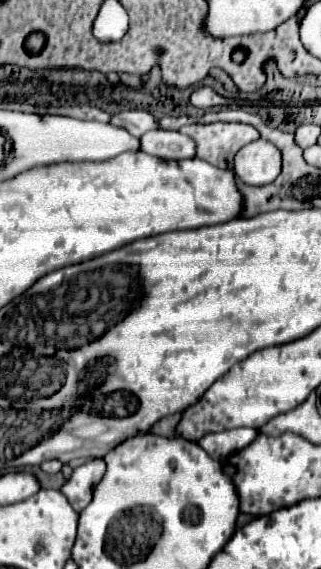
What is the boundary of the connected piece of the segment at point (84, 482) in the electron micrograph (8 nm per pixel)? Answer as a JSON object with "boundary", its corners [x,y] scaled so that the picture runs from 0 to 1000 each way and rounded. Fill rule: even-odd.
{"boundary":[[[305,805],[243,819],[218,844],[187,858],[187,865],[212,875],[212,882],[224,886],[224,893],[237,900],[255,900],[280,879],[287,879],[287,861],[293,854],[312,847],[312,840],[324,837],[330,815],[321,805]]]}

